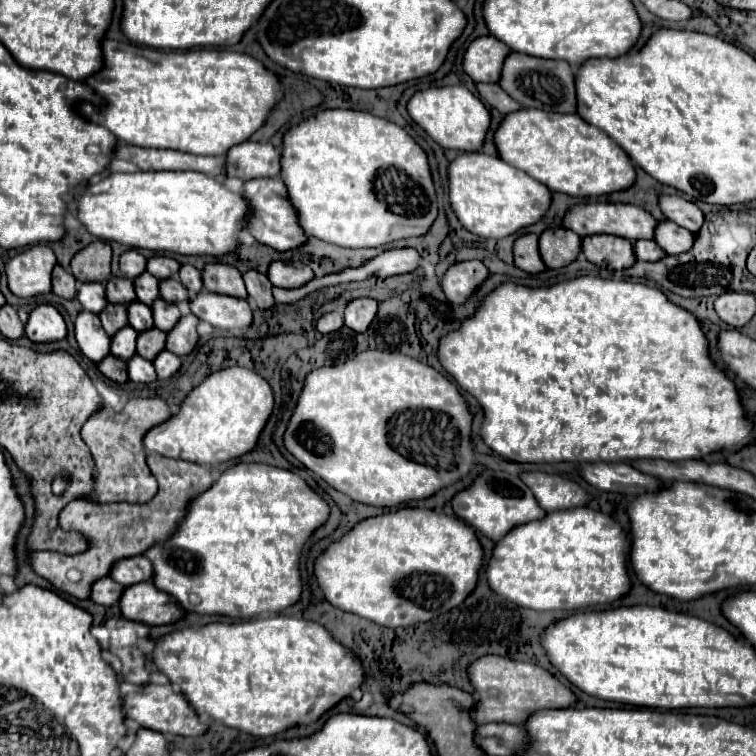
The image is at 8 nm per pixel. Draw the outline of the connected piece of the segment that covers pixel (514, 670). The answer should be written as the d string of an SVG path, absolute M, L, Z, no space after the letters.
M485 655L473 661L467 667L467 675L469 675L469 683L475 689L473 695L477 699L475 703L477 707L471 709L471 715L473 721L477 723L505 721L519 725L525 721L529 713L537 709L561 709L561 707L571 707L577 701L575 695L545 669L501 655Z

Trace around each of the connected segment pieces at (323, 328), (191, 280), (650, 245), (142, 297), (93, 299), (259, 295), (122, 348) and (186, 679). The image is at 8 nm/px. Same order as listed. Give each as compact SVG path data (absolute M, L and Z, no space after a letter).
M331 311L331 313L325 313L323 317L319 317L319 321L317 321L317 331L319 331L319 333L333 333L333 331L337 331L341 325L343 325L343 315Z
M181 265L179 269L179 281L187 287L189 295L195 297L203 287L201 287L201 271L195 269L193 265Z
M651 239L633 241L633 249L635 249L635 257L643 261L657 261L657 257L665 257L665 251Z
M147 271L141 273L141 275L133 281L133 285L135 285L137 299L139 299L141 303L145 303L145 305L151 305L151 303L159 297L159 289L157 289L159 279L153 277L153 275L147 273Z
M79 283L77 299L83 305L83 309L91 313L99 313L107 305L103 283Z
M247 271L243 275L243 281L247 285L247 293L255 299L257 307L261 309L269 309L275 305L273 295L271 295L271 281L267 279L267 275L259 273L259 271Z
M127 325L125 329L119 329L111 337L111 355L129 359L135 353L135 339L137 339L137 331L133 327Z
M273 615L231 623L215 621L199 629L185 627L157 639L149 659L159 673L181 687L181 693L197 715L259 737L269 737L291 725L315 721L347 695L353 699L361 697L359 685L363 681L363 669L355 655L333 641L323 625L297 617Z

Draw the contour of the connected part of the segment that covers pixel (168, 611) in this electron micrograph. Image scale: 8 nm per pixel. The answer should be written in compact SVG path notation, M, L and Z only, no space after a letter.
M151 581L125 587L119 597L119 609L125 619L147 625L173 623L183 615L183 609L169 595L153 589Z

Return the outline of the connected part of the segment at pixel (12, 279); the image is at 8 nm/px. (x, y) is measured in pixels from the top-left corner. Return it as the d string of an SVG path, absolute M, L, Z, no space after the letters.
M37 243L31 249L17 253L5 265L11 293L17 297L31 297L51 291L51 269L55 263L55 253L45 243Z

